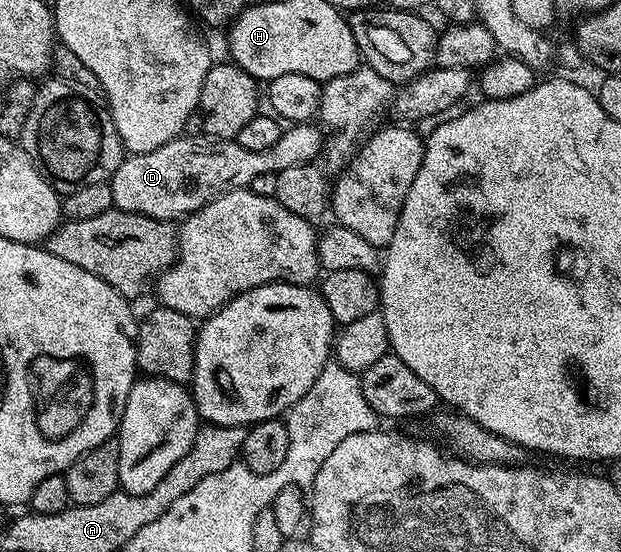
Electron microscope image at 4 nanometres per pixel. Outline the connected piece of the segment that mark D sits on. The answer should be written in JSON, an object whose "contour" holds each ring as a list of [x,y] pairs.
{"contour":[[[316,123],[293,124],[285,128],[278,143],[266,147],[266,151],[246,151],[246,147],[234,139],[181,135],[170,143],[162,143],[162,147],[154,151],[125,156],[110,179],[112,204],[134,215],[175,222],[198,211],[222,193],[249,188],[257,175],[277,174],[286,171],[286,167],[315,162],[326,145],[326,137],[324,141],[319,128],[321,126]]]}

